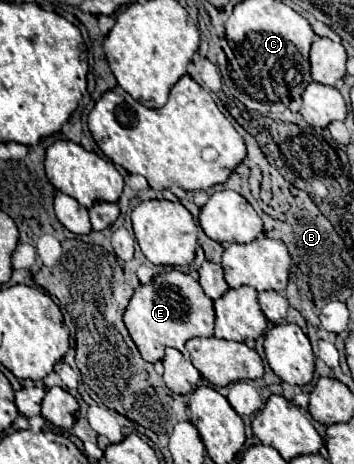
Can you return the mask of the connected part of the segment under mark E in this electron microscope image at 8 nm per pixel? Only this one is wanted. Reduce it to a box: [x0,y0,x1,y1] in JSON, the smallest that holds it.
[123,270,215,362]

